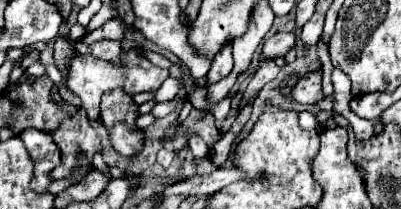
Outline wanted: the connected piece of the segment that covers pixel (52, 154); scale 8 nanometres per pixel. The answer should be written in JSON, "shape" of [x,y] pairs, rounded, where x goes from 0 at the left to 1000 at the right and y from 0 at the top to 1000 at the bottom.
{"shape":[[[60,622],[50,641],[50,670],[65,689],[80,766],[85,766],[85,852],[75,900],[85,919],[115,919],[115,890],[125,880],[125,813],[150,785],[150,718],[135,689],[130,651],[100,622]]]}

